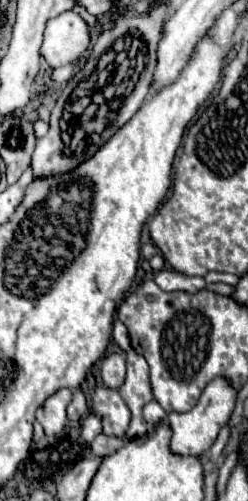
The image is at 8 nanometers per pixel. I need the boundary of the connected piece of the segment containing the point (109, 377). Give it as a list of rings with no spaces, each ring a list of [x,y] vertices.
[[[109,355],[109,357],[103,361],[101,377],[103,377],[103,383],[105,383],[109,389],[119,391],[121,385],[123,385],[123,381],[125,381],[125,359],[123,359],[121,355]]]

